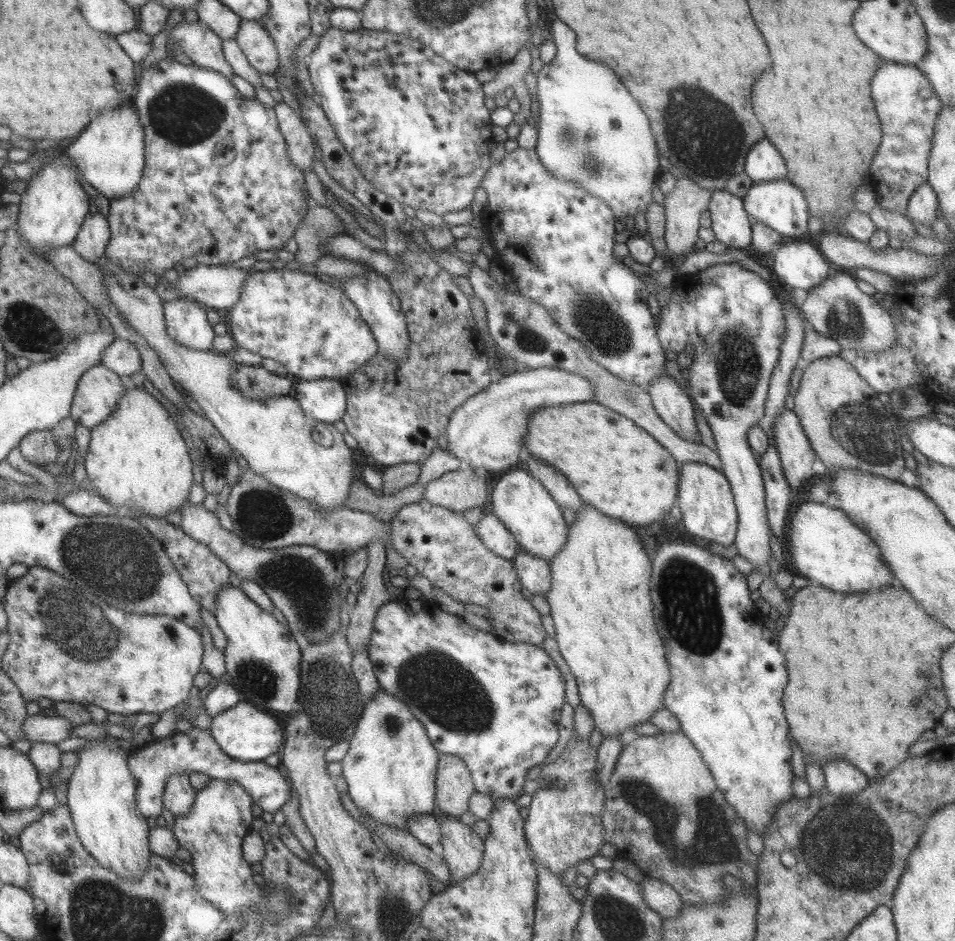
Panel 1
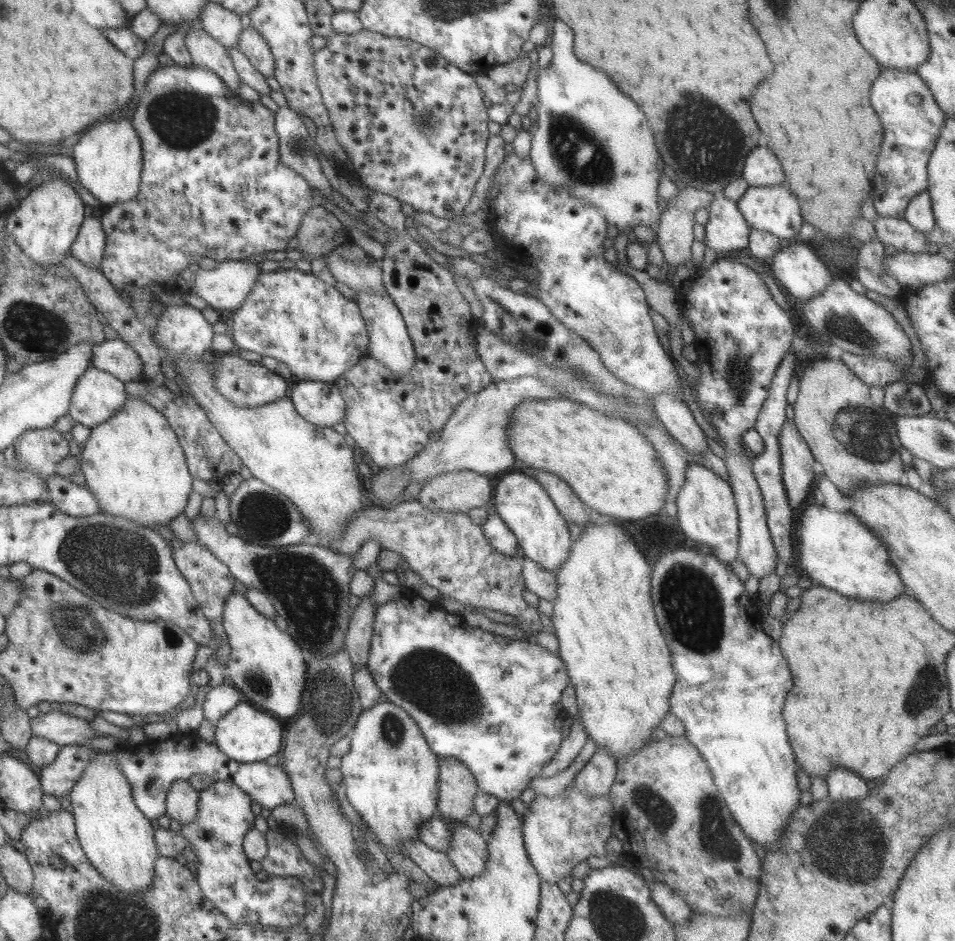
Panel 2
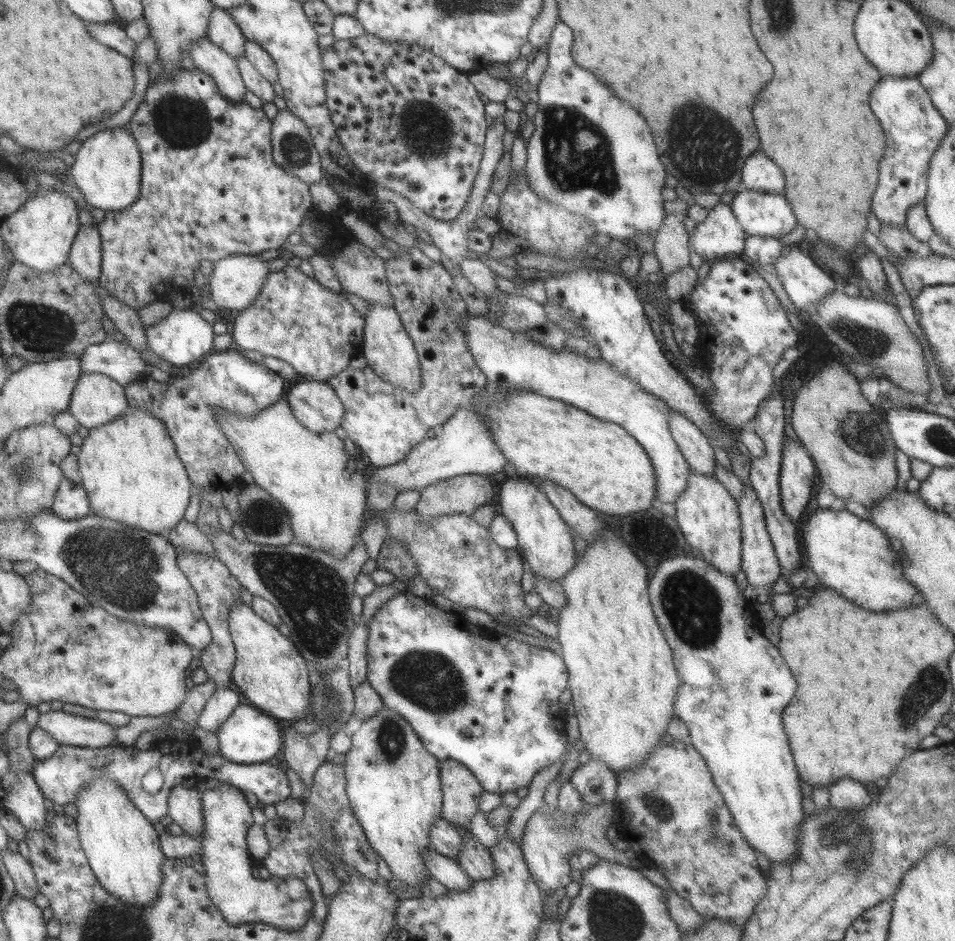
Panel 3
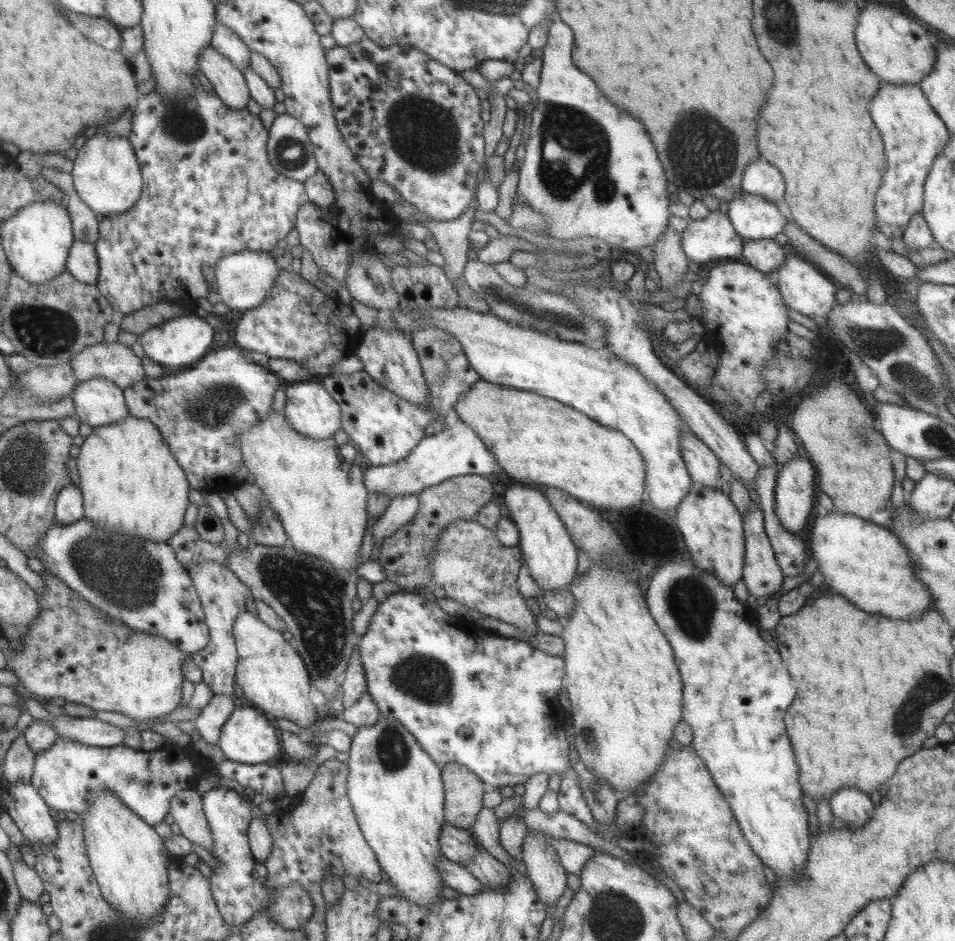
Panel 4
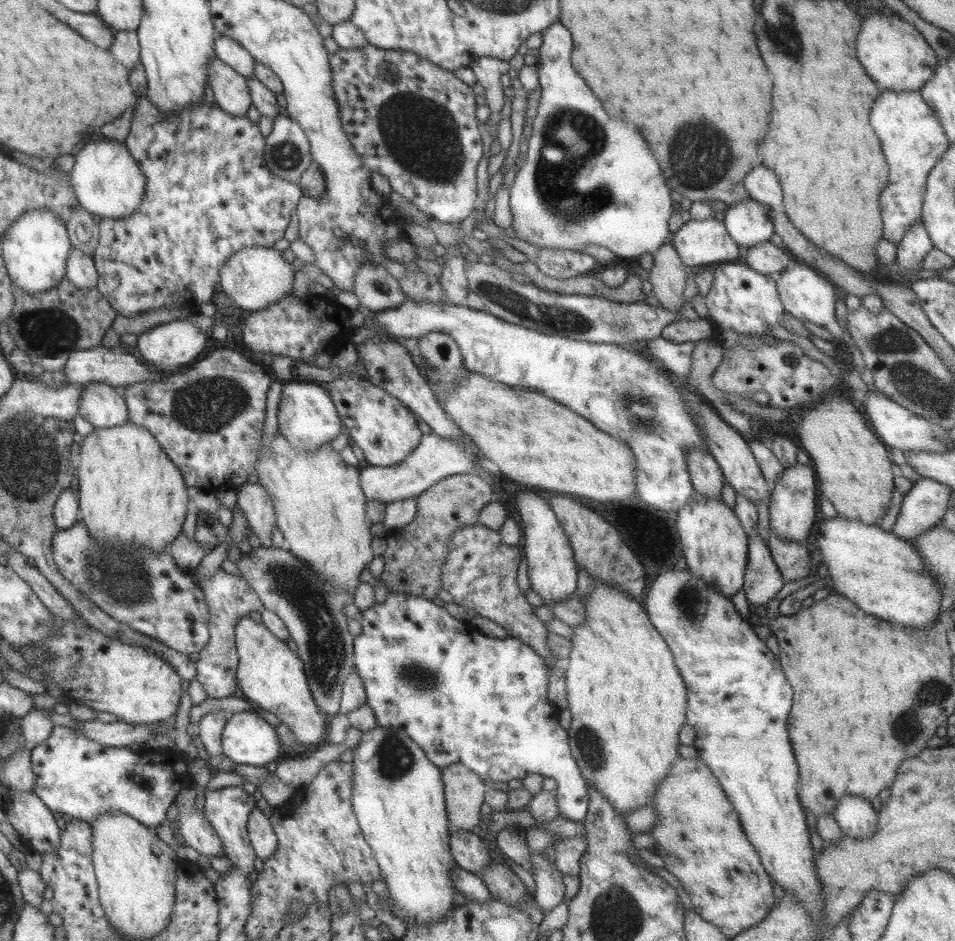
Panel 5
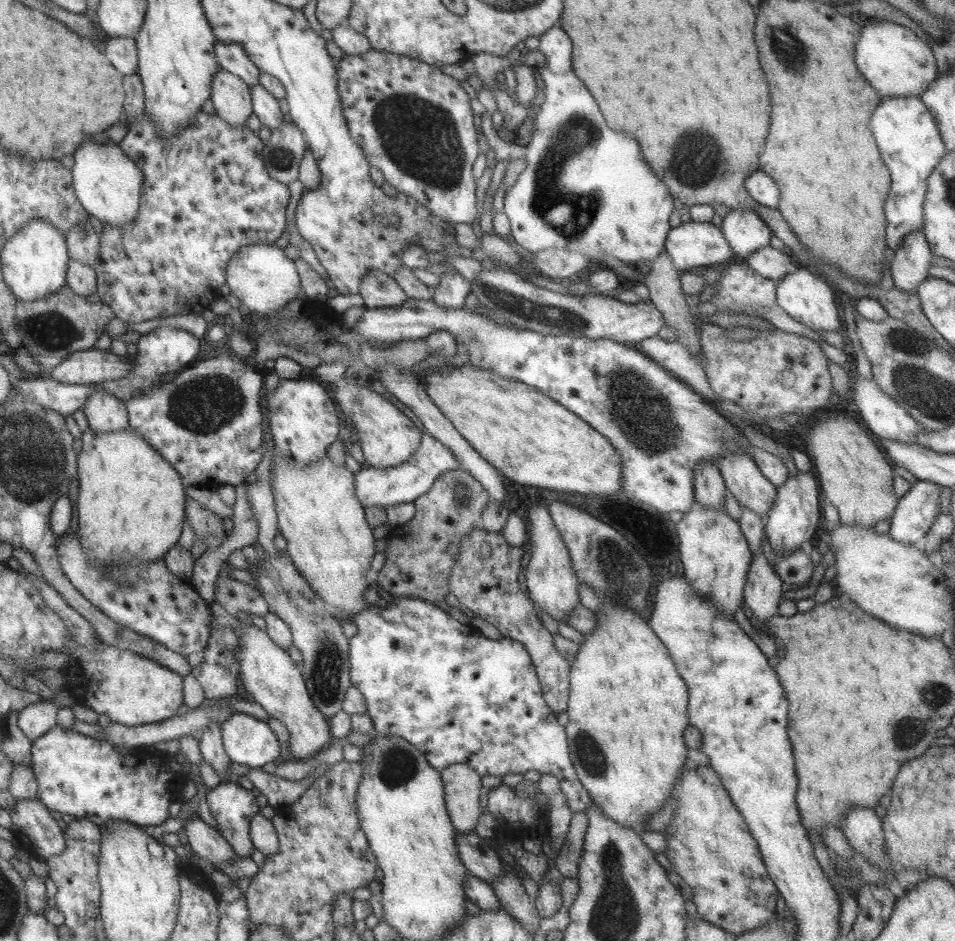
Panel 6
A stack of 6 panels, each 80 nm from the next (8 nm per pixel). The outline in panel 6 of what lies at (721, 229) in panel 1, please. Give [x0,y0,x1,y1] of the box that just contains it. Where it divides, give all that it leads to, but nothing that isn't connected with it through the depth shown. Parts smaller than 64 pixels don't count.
[663,221,733,272]

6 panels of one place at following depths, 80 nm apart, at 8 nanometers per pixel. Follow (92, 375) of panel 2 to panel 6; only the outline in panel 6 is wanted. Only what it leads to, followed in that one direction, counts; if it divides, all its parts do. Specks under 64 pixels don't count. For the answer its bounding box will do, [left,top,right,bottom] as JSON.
[81,388,128,432]

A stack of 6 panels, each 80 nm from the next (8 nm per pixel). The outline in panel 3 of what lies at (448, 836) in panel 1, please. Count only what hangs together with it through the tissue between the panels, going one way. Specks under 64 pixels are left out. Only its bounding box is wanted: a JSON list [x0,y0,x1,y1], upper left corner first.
[455,833,494,881]

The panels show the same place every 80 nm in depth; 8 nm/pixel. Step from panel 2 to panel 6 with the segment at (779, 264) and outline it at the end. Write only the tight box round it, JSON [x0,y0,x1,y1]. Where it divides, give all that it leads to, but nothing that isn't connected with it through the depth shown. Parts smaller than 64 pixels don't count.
[776,270,840,333]

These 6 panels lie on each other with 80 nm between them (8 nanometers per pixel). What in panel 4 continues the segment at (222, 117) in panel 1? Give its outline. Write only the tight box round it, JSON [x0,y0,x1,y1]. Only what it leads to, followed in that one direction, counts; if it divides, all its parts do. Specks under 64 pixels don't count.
[94,84,308,316]

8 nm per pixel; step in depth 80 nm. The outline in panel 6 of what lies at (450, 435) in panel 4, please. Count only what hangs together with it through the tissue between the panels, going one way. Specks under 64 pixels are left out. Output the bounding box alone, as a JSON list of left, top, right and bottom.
[354,433,459,508]

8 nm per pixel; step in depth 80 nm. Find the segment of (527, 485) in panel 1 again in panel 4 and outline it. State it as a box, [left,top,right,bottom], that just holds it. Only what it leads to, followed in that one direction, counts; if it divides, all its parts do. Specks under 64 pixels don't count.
[503,483,577,590]

